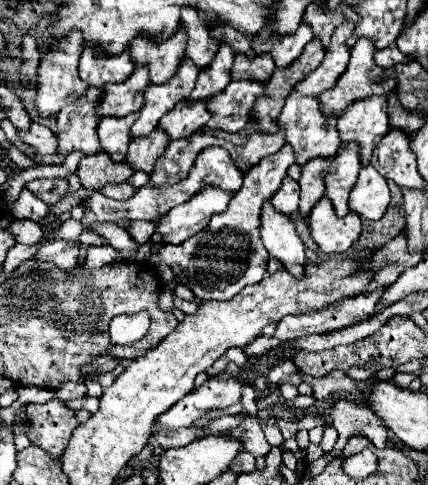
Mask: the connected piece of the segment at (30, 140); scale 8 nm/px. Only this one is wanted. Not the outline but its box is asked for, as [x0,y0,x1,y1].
[17,122,57,154]

